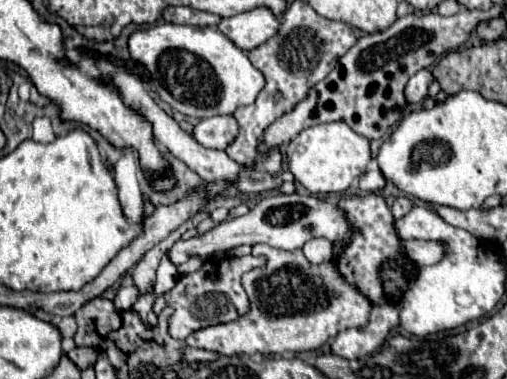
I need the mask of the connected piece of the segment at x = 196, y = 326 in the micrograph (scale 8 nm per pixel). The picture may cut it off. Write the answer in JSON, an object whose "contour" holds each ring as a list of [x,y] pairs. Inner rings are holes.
{"contour":[[[227,257],[223,261],[217,261],[213,267],[213,259],[205,261],[201,269],[181,275],[179,281],[175,283],[175,287],[163,295],[159,295],[155,299],[153,305],[153,313],[159,315],[161,309],[165,305],[171,305],[175,309],[171,321],[169,321],[169,333],[175,339],[187,339],[191,335],[191,331],[199,331],[211,325],[219,325],[219,323],[227,323],[227,321],[235,321],[239,315],[243,315],[249,309],[249,301],[245,297],[245,293],[241,297],[227,297],[225,287],[229,285],[241,285],[241,275],[253,267],[261,267],[265,261],[261,257]]]}

